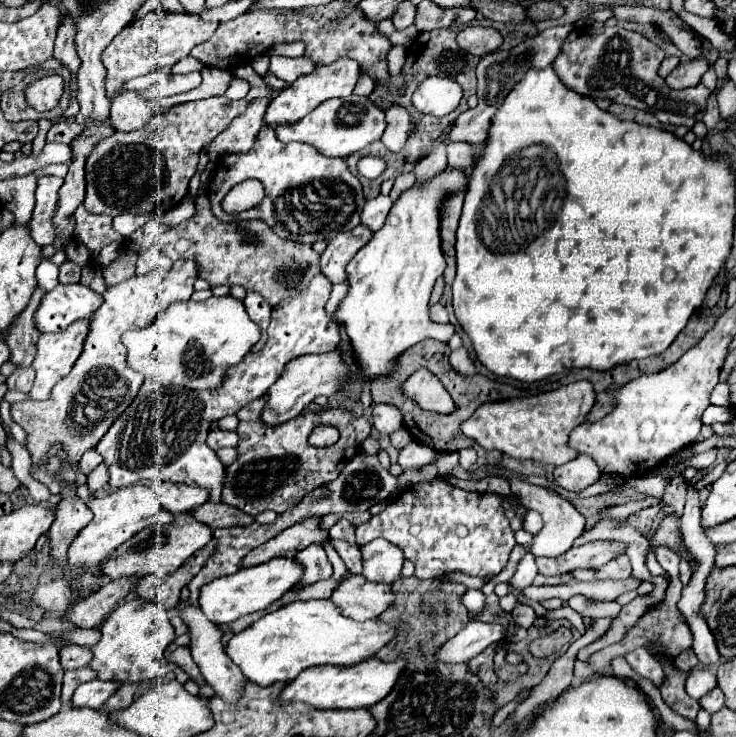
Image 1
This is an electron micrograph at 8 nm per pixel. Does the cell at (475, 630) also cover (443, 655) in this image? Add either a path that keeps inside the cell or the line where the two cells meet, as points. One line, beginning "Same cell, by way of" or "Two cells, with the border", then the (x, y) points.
Same cell, by way of (459, 644)

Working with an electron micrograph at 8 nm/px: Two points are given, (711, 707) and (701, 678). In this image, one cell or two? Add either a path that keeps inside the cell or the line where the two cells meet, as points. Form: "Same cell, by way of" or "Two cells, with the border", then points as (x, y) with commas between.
Two cells, with the border (700, 701), (701, 698), (704, 697), (704, 695), (706, 695), (706, 693), (709, 693), (712, 689), (714, 689), (714, 687), (717, 686)

